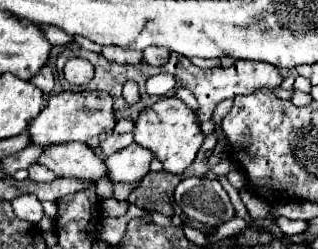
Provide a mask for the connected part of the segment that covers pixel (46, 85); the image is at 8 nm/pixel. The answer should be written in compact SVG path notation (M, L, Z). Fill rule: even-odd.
M44 66L30 82L32 82L36 88L40 88L44 94L50 94L50 90L52 90L52 86L54 86L52 68L50 68L50 66Z

